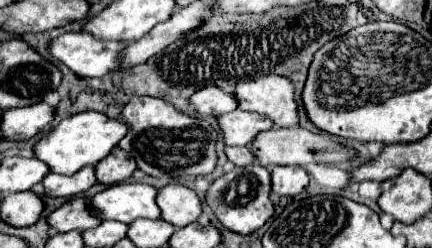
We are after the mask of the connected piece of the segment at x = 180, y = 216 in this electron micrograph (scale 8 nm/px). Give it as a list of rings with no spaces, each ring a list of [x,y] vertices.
[[[166,185],[158,191],[156,203],[162,211],[162,219],[174,227],[184,227],[194,223],[202,213],[202,199],[194,189],[184,185]]]

